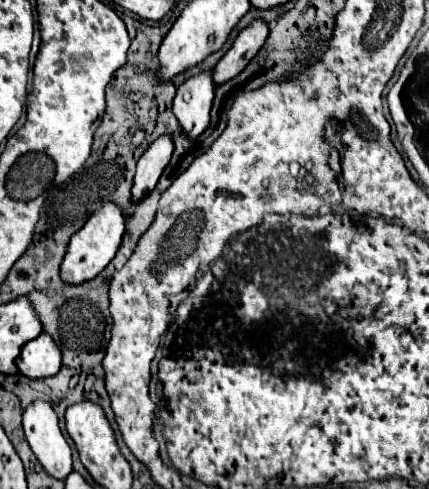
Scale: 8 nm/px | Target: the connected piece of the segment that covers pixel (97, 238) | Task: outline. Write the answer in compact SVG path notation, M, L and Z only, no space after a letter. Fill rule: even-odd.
M113 201L103 203L87 219L87 223L71 237L67 255L61 263L61 279L65 283L77 285L77 283L83 283L83 281L89 281L89 279L97 277L107 267L107 263L115 257L115 253L121 245L123 233L125 233L125 215L123 215L121 207L117 207L117 203L113 203Z

